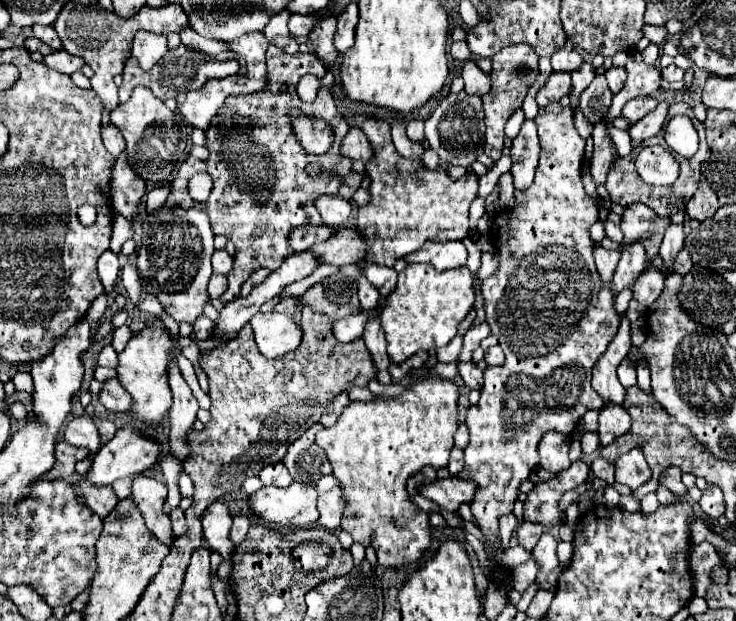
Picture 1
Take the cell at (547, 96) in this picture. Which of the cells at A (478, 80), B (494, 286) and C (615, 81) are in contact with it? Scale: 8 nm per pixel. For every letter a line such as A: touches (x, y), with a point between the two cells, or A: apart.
A: apart
B: touches (549, 104)
C: apart

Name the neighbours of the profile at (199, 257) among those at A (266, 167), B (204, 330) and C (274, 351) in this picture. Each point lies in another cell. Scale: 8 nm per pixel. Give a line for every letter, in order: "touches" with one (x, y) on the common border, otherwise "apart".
A: touches (208, 219)
B: touches (196, 318)
C: apart

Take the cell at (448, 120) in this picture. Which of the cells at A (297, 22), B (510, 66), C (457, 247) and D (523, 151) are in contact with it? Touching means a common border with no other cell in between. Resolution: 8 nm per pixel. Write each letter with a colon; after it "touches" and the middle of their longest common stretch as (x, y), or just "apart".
A: apart
B: touches (484, 124)
C: apart
D: apart

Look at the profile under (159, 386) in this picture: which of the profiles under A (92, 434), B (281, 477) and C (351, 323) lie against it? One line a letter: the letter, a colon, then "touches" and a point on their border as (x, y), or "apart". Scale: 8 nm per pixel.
A: apart
B: apart
C: apart

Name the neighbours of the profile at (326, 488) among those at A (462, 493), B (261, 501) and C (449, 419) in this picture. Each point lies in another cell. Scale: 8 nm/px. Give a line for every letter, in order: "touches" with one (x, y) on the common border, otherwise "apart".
A: apart
B: touches (316, 504)
C: touches (342, 497)

